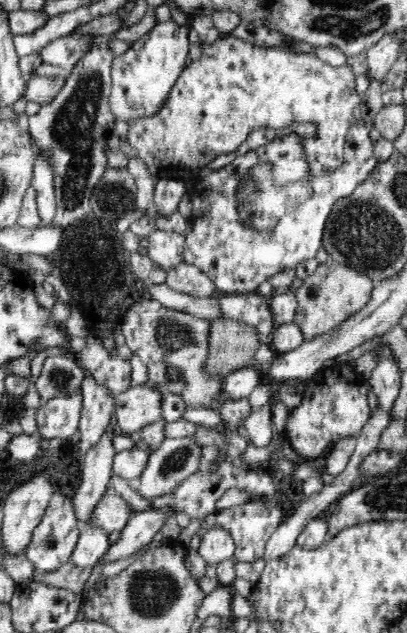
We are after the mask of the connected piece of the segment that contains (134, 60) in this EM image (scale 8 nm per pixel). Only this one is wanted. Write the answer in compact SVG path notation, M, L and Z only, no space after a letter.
M157 23L152 30L114 60L109 103L117 121L129 121L132 118L154 114L158 106L163 106L164 99L186 67L190 29L190 24L177 26L172 23Z

